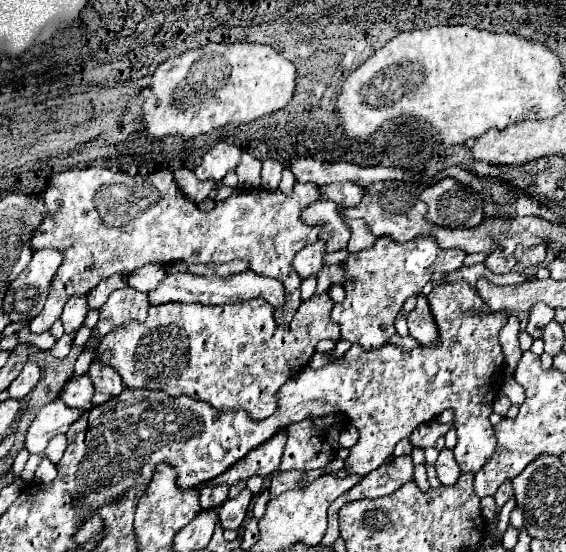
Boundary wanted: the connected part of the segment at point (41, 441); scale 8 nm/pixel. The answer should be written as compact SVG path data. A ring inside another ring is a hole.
M60 397L52 400L50 404L46 404L38 416L34 418L34 422L30 424L28 432L26 432L26 444L30 454L42 454L46 444L58 436L58 434L66 434L70 424L80 418L80 414L84 411L77 410L65 406Z

